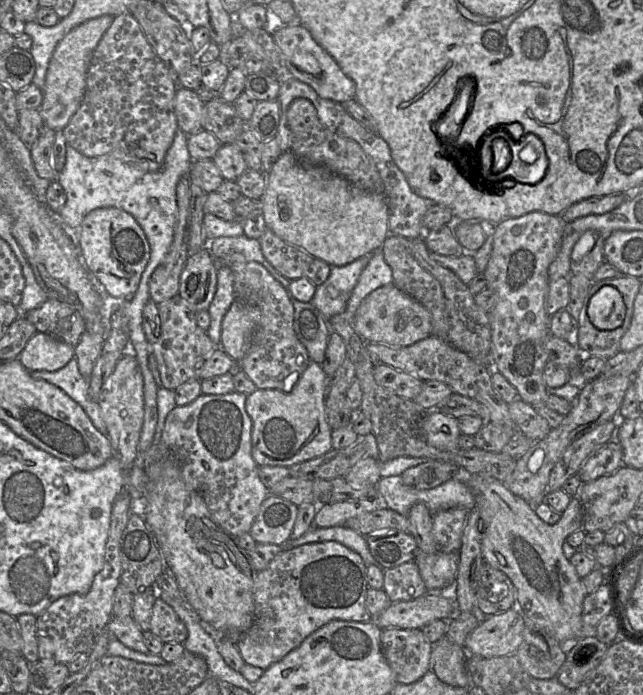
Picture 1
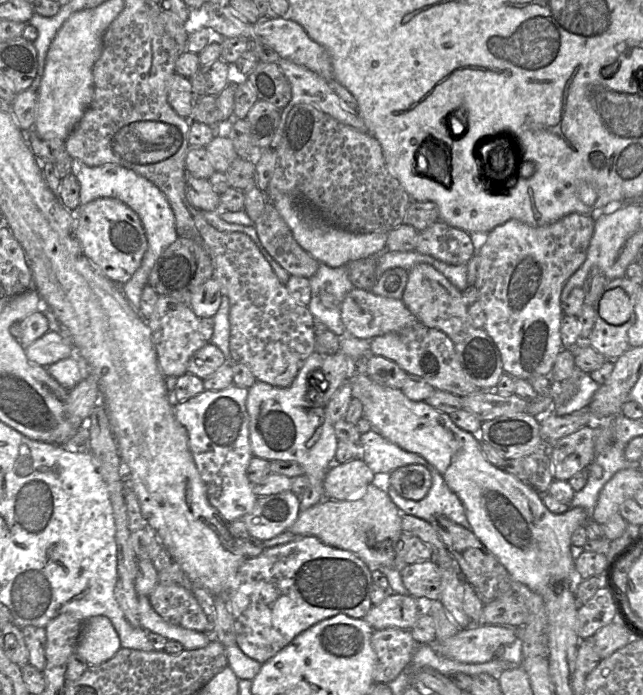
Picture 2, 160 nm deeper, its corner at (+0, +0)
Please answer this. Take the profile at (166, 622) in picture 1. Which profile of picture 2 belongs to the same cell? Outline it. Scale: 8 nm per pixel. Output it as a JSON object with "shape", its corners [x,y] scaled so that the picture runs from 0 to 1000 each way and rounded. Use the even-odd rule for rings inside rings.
{"shape":[[[246,839],[232,863],[258,895],[306,909],[327,911],[327,896],[300,853],[277,840]]]}

